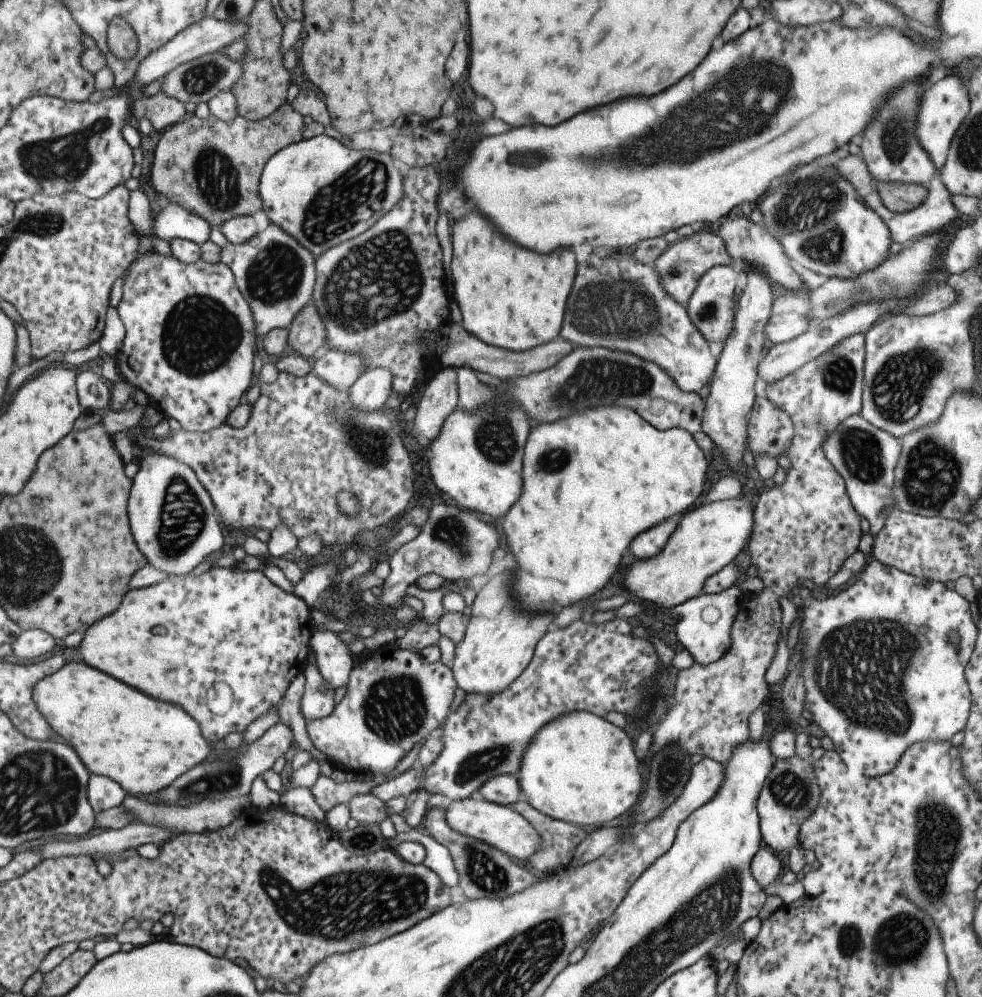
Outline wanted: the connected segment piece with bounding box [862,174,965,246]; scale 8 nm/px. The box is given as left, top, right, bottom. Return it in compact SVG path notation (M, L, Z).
M937 174L934 175L925 188L927 191L925 200L919 206L915 206L913 210L901 213L891 212L885 208L879 199L878 192L871 190L869 194L865 194L862 197L867 206L873 209L875 214L879 215L879 218L883 220L883 224L889 229L891 242L897 242L897 244L903 246L917 236L929 234L929 232L937 232L937 230L943 230L945 226L952 226L954 223L965 221L959 212L955 210L955 206L951 204L951 195L945 190L945 186L943 186L943 182L939 180Z

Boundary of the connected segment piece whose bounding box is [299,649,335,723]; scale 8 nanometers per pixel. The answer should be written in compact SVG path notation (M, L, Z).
M310 649L306 657L303 696L299 700L299 710L306 723L331 714L335 705L334 690L321 678L313 657Z

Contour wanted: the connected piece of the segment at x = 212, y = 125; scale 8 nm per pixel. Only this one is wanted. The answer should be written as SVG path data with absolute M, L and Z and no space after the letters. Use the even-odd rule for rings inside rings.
M287 102L258 121L237 116L235 120L225 122L212 116L200 119L193 114L161 132L153 152L149 176L151 185L157 196L166 198L171 204L179 204L191 214L199 215L211 228L218 228L222 222L233 217L255 214L261 208L261 200L258 198L258 178L261 176L264 164L284 146L299 142L304 127L303 116L297 114Z

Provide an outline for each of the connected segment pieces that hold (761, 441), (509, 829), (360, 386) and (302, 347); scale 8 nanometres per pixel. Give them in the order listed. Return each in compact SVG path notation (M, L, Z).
M756 396L749 411L747 423L747 448L752 456L785 456L793 436L789 416L765 397Z
M470 797L459 801L446 801L443 807L445 822L451 830L467 838L485 842L517 862L525 863L527 858L531 858L531 854L535 854L535 850L539 848L539 834L533 830L533 825L529 824L523 816L519 816L511 807L485 799L473 800Z
M371 368L359 376L348 390L349 402L355 408L375 412L385 406L384 402L391 394L391 372L385 368Z
M308 303L305 305L289 323L287 333L287 346L291 350L295 350L299 354L301 360L310 361L326 344L327 336L325 336L325 326L323 326L323 320L321 320L317 310L313 304Z

